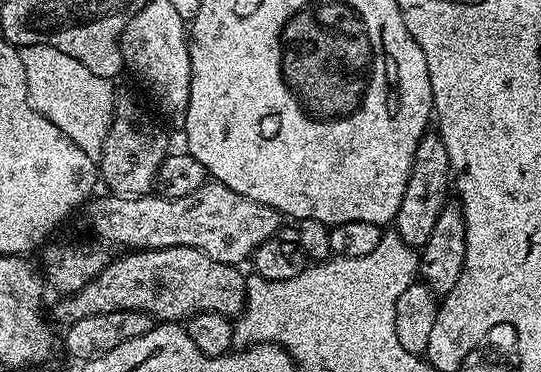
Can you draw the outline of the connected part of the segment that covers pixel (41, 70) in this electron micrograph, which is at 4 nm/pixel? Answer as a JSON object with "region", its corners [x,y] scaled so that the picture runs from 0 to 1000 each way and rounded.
{"region":[[[67,118],[37,132],[43,167],[43,199],[50,210],[54,274],[61,293],[79,306],[146,403],[163,419],[185,422],[187,395],[198,371],[198,349],[209,325],[209,285],[213,277],[213,231],[209,215],[190,210],[183,199],[168,199],[153,167],[139,167],[131,145],[116,145],[116,134],[102,134],[102,124]]]}

